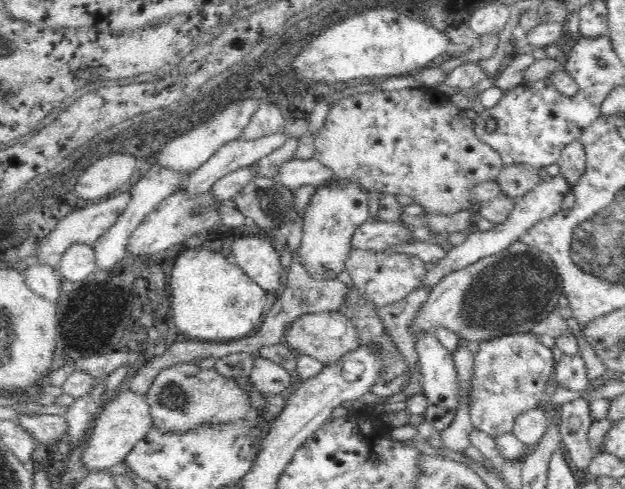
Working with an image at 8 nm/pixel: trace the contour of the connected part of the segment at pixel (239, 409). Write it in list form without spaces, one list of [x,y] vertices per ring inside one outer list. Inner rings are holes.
[[[192,362],[177,363],[162,369],[148,389],[146,402],[150,404],[153,427],[162,433],[186,433],[198,429],[202,423],[226,425],[240,421],[250,413],[250,400],[234,378],[226,378],[215,369],[202,369]]]

